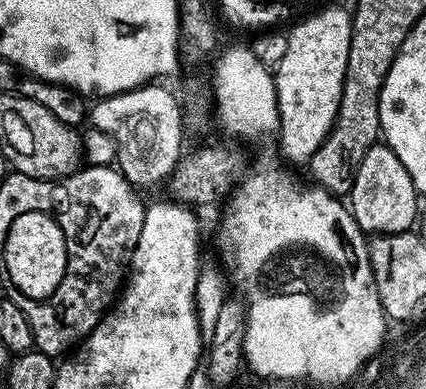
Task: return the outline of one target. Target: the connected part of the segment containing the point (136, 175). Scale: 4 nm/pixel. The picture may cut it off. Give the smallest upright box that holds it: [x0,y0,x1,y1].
[88,85,184,188]

